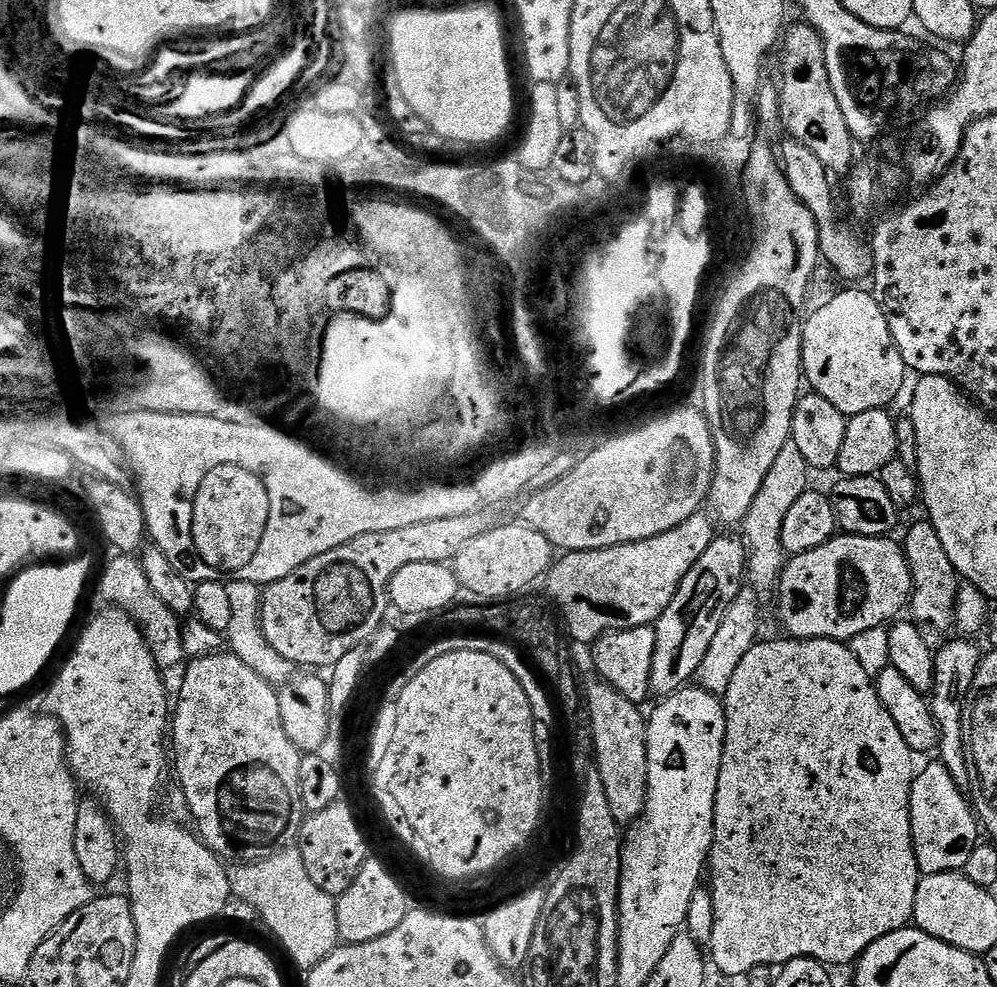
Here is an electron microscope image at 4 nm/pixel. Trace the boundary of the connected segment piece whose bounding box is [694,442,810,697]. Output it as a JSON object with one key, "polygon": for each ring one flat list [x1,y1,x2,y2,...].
{"polygon":[[791,442,782,446,782,454,778,454,774,466,770,466,770,474,766,474,766,482,762,482,762,490,758,490,758,498,754,498,754,506,750,506,742,522,742,539,748,549,747,586,741,588,730,610,726,610,726,618,722,618,722,626,718,626,718,634,714,634,714,639,710,641,710,650,706,650,706,658,702,658,702,666,698,666,694,677,699,687,715,696,723,697,742,658,746,658,746,654,750,654,752,647,761,639,760,596,771,597,777,591,786,563,782,546,782,522,786,522,790,506,794,506,794,502,798,502,798,498,809,491,808,475,808,463,806,458,802,458,798,446]]}

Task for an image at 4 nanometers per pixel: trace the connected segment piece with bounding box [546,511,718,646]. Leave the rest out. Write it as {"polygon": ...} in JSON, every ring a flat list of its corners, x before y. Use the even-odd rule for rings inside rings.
{"polygon":[[698,511,686,518,682,526,674,526,674,530,654,538,589,552,564,552,561,560,559,557,548,569,546,581,551,603,558,609,567,635,588,646,608,632,655,625,666,606,674,602,682,578,690,574,694,562,706,554,710,542,718,535,713,517,704,515]]}

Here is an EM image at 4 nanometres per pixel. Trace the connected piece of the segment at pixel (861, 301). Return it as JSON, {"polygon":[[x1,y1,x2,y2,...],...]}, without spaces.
{"polygon":[[848,286,845,292,840,292,837,296,832,296,816,313,809,315,804,322,804,345,802,346,802,358,804,366,802,369,803,379,806,381,807,387,811,391,817,392,822,398,826,398,826,402,832,403,833,406,838,406,838,410,846,417,857,416,858,414,866,414,866,410,878,410,879,408,887,409,888,404,892,404,896,400,896,395,904,388,904,375,906,369,904,359,898,350,898,346,894,342,894,338,890,334,890,326,886,326,886,314,882,314,882,306,878,306,878,302,873,298,871,291,864,290,859,292,859,287]]}

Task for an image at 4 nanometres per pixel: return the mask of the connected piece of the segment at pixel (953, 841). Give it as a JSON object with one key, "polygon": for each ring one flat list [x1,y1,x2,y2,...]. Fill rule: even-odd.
{"polygon":[[933,762,915,773,910,794,910,822,914,854,924,876,963,870,981,839,977,813,969,797,960,792,963,792,961,785,950,778,950,770,942,763]]}

